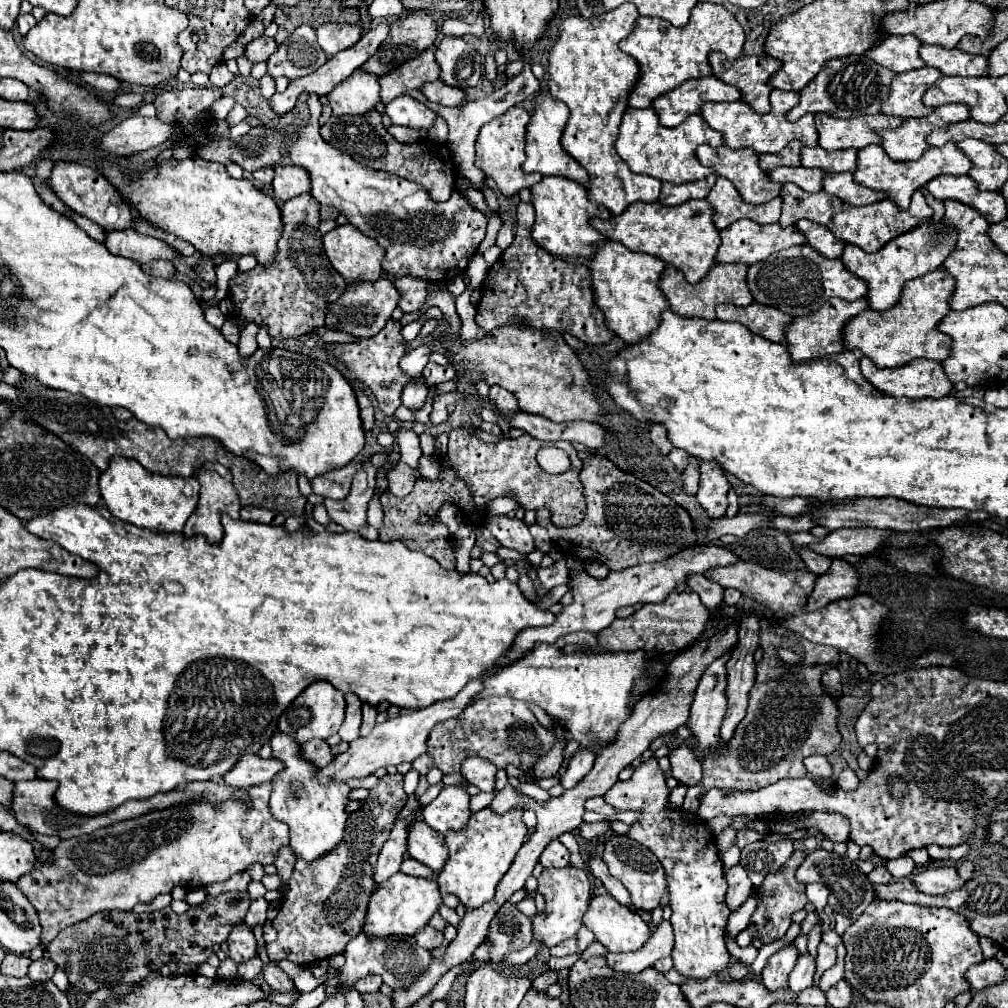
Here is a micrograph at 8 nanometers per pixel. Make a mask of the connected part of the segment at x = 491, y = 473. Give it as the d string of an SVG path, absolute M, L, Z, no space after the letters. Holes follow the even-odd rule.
M455 428L449 432L449 444L445 456L441 456L441 474L439 480L427 480L417 478L415 488L405 498L395 498L389 494L383 494L379 498L383 508L383 528L379 530L381 542L393 542L399 540L407 544L411 550L421 550L427 556L435 558L445 570L455 570L453 564L453 546L451 546L451 532L449 528L437 518L437 512L443 504L453 504L461 510L465 518L473 526L479 526L485 518L485 508L491 500L499 496L509 496L509 492L515 494L515 500L525 508L547 508L551 512L551 520L557 528L571 528L577 526L585 516L585 498L583 498L583 484L579 482L579 470L581 460L577 456L577 450L569 442L555 442L557 448L565 450L571 458L571 468L565 474L553 476L539 468L535 460L535 452L543 446L541 440L535 440L529 434L523 434L517 440L503 440L499 444L483 444L469 432ZM447 468L451 468L455 474L447 474ZM421 516L429 516L429 522L421 524Z

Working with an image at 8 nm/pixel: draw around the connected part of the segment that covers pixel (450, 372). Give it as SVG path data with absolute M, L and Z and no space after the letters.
M429 362L424 368L422 375L426 379L426 387L429 390L432 386L454 379L457 377L458 372L452 365L442 366Z

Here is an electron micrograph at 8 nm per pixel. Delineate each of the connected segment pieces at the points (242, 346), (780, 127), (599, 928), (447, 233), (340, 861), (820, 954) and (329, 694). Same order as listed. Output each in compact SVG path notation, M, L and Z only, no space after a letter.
M245 326L245 328L241 330L241 338L239 338L237 348L239 348L239 354L241 354L243 358L249 358L249 356L257 350L257 340L255 340L257 330L259 330L257 326Z
M773 90L771 92L771 110L767 114L755 114L745 102L705 102L699 110L703 120L707 124L723 134L723 144L739 150L739 148L753 148L757 154L777 154L783 150L791 140L801 140L805 146L817 146L817 130L815 130L815 118L813 114L801 116L797 122L787 122L785 112L791 110L797 104L799 96L797 92L783 92Z
M609 894L591 898L583 924L609 952L639 950L651 936L643 918L625 906L619 906Z
M309 96L309 108L311 108L311 118L305 126L301 126L297 130L297 138L291 140L287 152L289 152L289 158L295 166L301 166L309 172L311 196L319 204L335 206L341 214L345 214L349 218L349 222L353 226L357 226L363 234L367 234L367 236L371 236L379 242L379 246L385 250L385 258L381 262L381 268L387 274L391 274L395 278L413 276L413 278L421 278L421 280L427 280L427 282L449 282L451 278L463 274L467 262L477 252L477 248L483 240L483 212L473 208L459 190L453 190L453 194L447 202L437 204L423 190L423 186L419 186L417 182L411 182L411 180L399 178L395 174L377 172L377 170L371 170L367 166L361 166L351 156L347 156L341 150L329 146L321 138L319 122L317 122L317 118L321 116L319 96Z
M385 774L379 784L369 790L369 796L361 800L359 810L347 816L343 840L329 854L323 854L315 862L297 858L293 876L283 890L279 914L273 920L273 928L277 930L277 940L269 948L273 958L289 948L291 952L287 958L307 966L315 960L343 954L347 942L361 932L367 898L375 890L373 874L377 856L389 838L399 812L407 804L407 798L403 774Z
M820 942L817 948L816 973L812 984L813 986L819 986L819 978L825 970L828 970L831 966L833 966L833 964L835 964L836 960L836 949L824 942Z
M315 682L311 686L307 686L307 690L303 690L289 706L287 710L283 710L283 714L277 720L277 728L281 732L291 732L297 742L309 742L311 738L329 738L331 734L335 734L341 726L345 716L345 698L343 692L335 690L329 682Z

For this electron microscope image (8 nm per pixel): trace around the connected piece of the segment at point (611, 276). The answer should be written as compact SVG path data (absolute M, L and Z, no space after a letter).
M603 240L599 246L595 246L595 258L587 268L593 276L595 306L603 310L605 326L615 336L619 336L625 344L635 344L657 328L659 316L667 308L667 300L659 290L659 274L665 268L663 260L631 252L619 242Z

